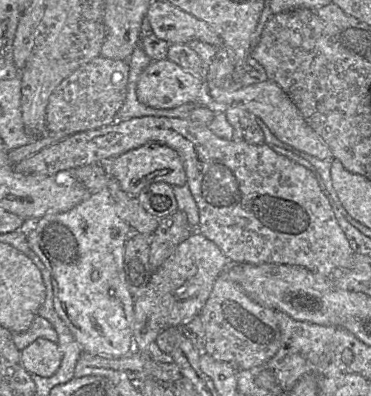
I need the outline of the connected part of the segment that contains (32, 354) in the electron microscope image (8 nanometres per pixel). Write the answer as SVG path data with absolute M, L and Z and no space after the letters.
M38 338L21 351L21 361L30 373L51 377L59 369L62 354L56 343Z

